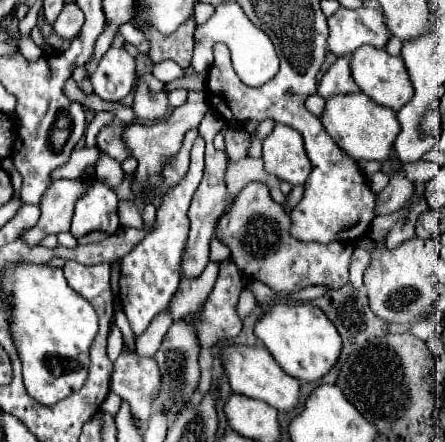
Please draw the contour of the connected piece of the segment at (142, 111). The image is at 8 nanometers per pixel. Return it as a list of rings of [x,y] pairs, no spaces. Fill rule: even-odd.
[[[137,82],[133,110],[135,110],[139,120],[157,122],[157,120],[163,120],[167,116],[171,106],[169,106],[165,92],[147,92],[147,84]]]

